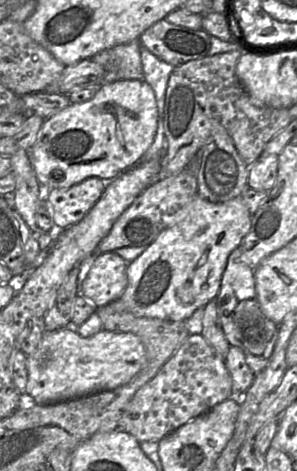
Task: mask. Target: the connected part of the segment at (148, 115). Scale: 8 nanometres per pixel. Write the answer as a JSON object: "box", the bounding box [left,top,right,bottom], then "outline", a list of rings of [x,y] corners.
{"box":[30,79,158,191],"outline":[[[144,79],[116,80],[110,83],[102,84],[92,99],[83,103],[71,103],[62,111],[44,120],[44,123],[38,133],[37,140],[30,149],[30,160],[36,173],[38,182],[40,183],[44,191],[52,188],[68,188],[90,177],[99,177],[103,179],[107,184],[107,182],[109,182],[111,179],[117,177],[123,171],[135,166],[143,159],[145,152],[148,150],[155,138],[157,125],[158,108],[155,93],[152,87]]]}

